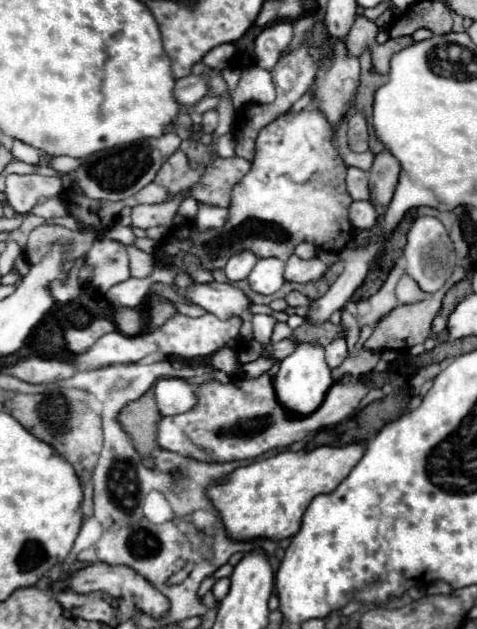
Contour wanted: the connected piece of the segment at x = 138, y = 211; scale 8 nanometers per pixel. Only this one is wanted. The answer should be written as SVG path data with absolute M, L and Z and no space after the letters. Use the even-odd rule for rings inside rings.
M181 193L177 199L165 201L165 203L157 203L157 205L137 205L131 211L131 227L141 227L141 229L149 229L155 225L163 225L169 227L173 215L177 213L181 201L187 197L187 193Z

